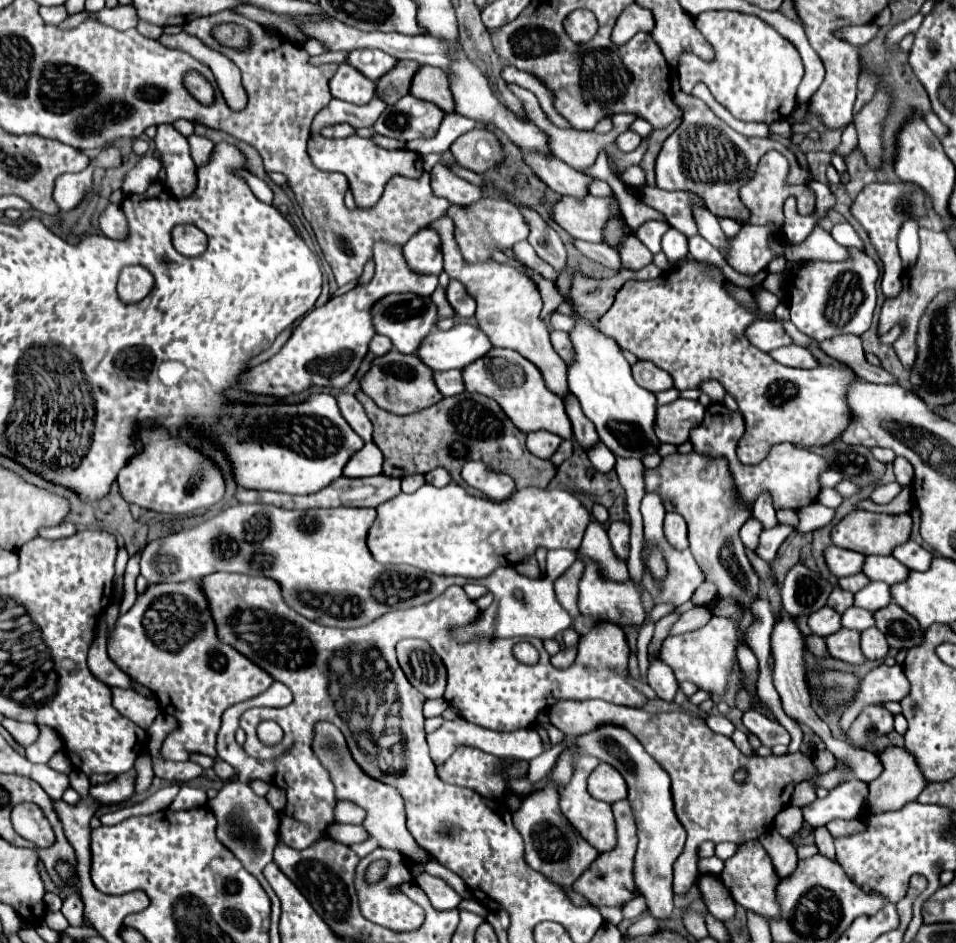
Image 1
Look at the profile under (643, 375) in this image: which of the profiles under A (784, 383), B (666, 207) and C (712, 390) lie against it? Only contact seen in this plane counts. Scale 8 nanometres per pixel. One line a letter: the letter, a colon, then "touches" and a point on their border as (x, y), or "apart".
A: touches (660, 368)
B: apart
C: apart

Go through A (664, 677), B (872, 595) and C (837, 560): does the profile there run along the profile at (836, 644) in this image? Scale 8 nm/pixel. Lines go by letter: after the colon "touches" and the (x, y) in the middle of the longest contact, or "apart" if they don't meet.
A: apart
B: apart
C: apart

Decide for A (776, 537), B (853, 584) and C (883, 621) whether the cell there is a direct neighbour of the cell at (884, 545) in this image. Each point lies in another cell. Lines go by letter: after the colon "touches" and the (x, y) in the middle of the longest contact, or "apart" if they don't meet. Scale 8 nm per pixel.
A: apart
B: apart
C: apart

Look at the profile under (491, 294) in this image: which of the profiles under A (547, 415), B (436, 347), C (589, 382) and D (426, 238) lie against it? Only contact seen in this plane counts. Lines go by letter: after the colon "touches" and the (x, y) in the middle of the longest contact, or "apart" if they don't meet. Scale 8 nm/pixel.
A: touches (536, 368)
B: touches (487, 336)
C: touches (567, 379)
D: touches (439, 244)

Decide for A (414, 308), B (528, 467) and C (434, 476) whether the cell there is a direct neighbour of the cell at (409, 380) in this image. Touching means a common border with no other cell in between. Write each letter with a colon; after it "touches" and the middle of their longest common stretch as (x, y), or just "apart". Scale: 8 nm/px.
A: touches (402, 352)
B: touches (393, 412)
C: apart

